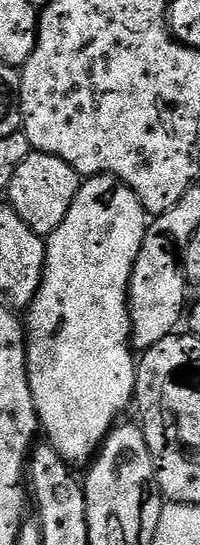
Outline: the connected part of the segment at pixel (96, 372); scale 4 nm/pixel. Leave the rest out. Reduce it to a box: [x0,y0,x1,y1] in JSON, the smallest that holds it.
[27,175,147,467]

